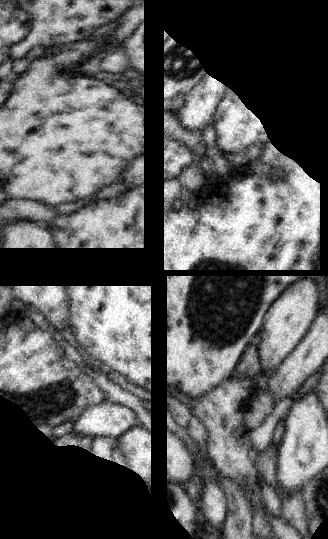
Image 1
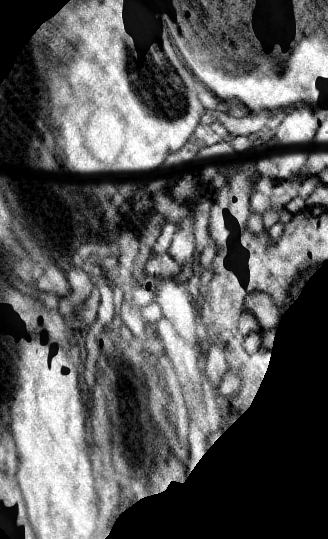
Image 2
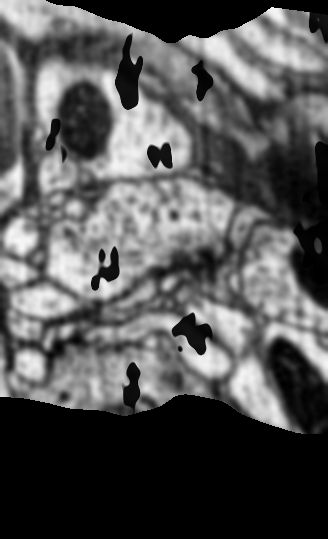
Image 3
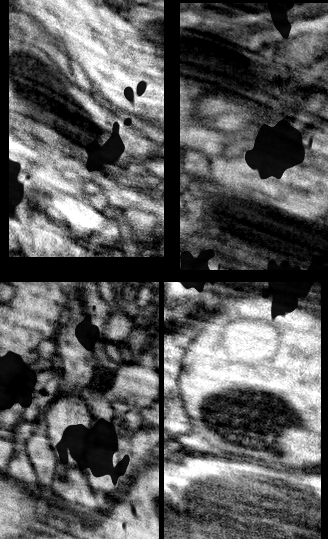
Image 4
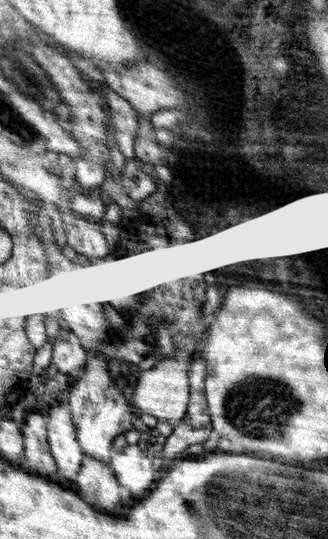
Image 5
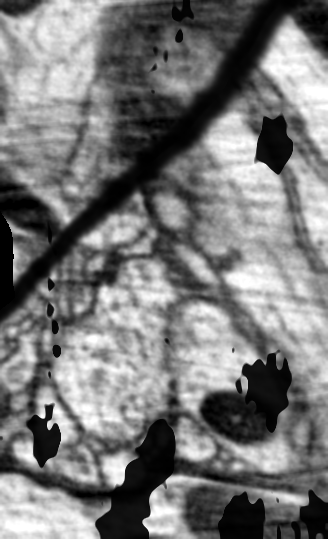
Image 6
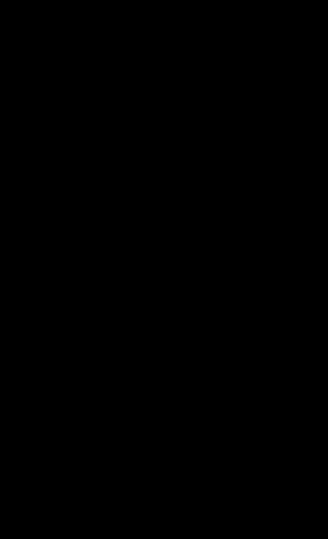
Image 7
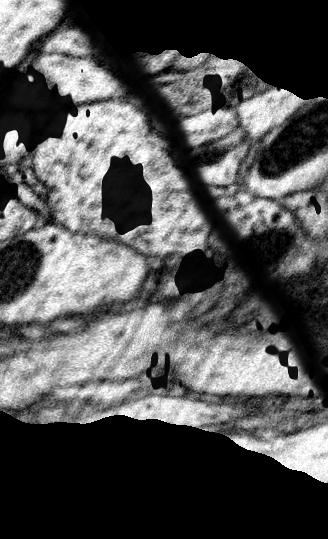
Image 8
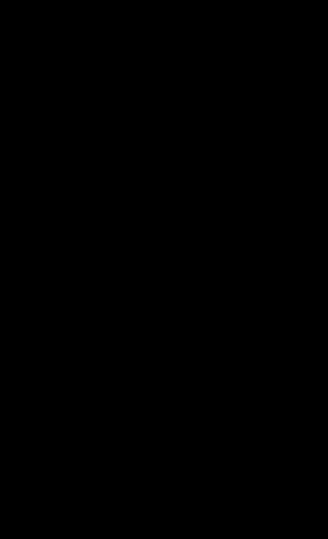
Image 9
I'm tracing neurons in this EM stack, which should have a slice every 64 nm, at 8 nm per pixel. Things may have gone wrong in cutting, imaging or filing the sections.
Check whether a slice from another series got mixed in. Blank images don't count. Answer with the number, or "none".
1

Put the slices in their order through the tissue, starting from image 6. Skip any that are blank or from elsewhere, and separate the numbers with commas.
6, 8, 3, 5, 2, 4

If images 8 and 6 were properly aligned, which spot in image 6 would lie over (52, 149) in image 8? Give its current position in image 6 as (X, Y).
(116, 426)

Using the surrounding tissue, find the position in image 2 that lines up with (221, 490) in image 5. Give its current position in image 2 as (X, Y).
(243, 65)

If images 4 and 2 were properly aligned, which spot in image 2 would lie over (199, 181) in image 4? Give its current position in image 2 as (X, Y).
(61, 266)

